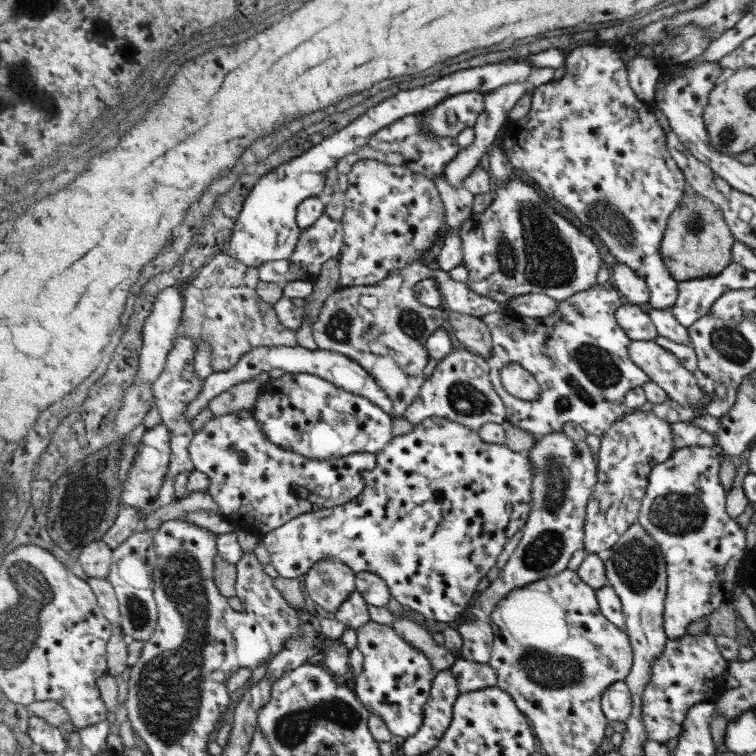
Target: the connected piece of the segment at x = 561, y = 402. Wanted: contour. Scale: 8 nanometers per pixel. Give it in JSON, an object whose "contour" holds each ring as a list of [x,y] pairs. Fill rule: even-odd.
{"contour":[[[596,284],[592,289],[558,301],[557,313],[545,318],[531,318],[523,313],[507,308],[504,313],[493,312],[482,319],[489,325],[494,342],[494,355],[488,359],[490,375],[497,393],[504,400],[508,411],[507,425],[519,426],[521,430],[535,436],[561,431],[567,422],[577,422],[589,434],[602,438],[619,421],[629,408],[625,405],[627,394],[638,387],[643,387],[652,379],[641,367],[633,362],[628,353],[632,339],[617,321],[617,312],[625,303],[624,295],[615,284]],[[515,363],[527,368],[541,384],[541,396],[537,400],[521,400],[511,395],[503,386],[501,370]]]}

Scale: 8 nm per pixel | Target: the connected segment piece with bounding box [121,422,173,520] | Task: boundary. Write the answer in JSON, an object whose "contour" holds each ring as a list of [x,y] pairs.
{"contour":[[[163,422],[147,429],[139,445],[139,450],[134,456],[127,479],[125,479],[125,489],[123,489],[121,499],[123,503],[127,503],[130,507],[135,507],[142,514],[142,520],[150,517],[152,512],[155,512],[159,507],[164,506],[164,504],[158,502],[158,496],[165,479],[168,478],[169,463],[173,454],[171,433],[169,427]]]}

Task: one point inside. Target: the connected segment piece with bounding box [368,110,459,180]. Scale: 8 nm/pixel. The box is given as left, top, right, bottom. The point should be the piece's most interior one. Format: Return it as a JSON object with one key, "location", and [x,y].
{"location":[426,154]}

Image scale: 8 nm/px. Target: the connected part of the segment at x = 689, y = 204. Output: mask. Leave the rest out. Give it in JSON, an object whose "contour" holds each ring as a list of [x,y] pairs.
{"contour":[[[689,189],[683,200],[683,210],[675,210],[668,222],[660,250],[672,271],[673,278],[681,281],[715,277],[733,263],[732,246],[737,242],[723,211],[713,201]]]}

